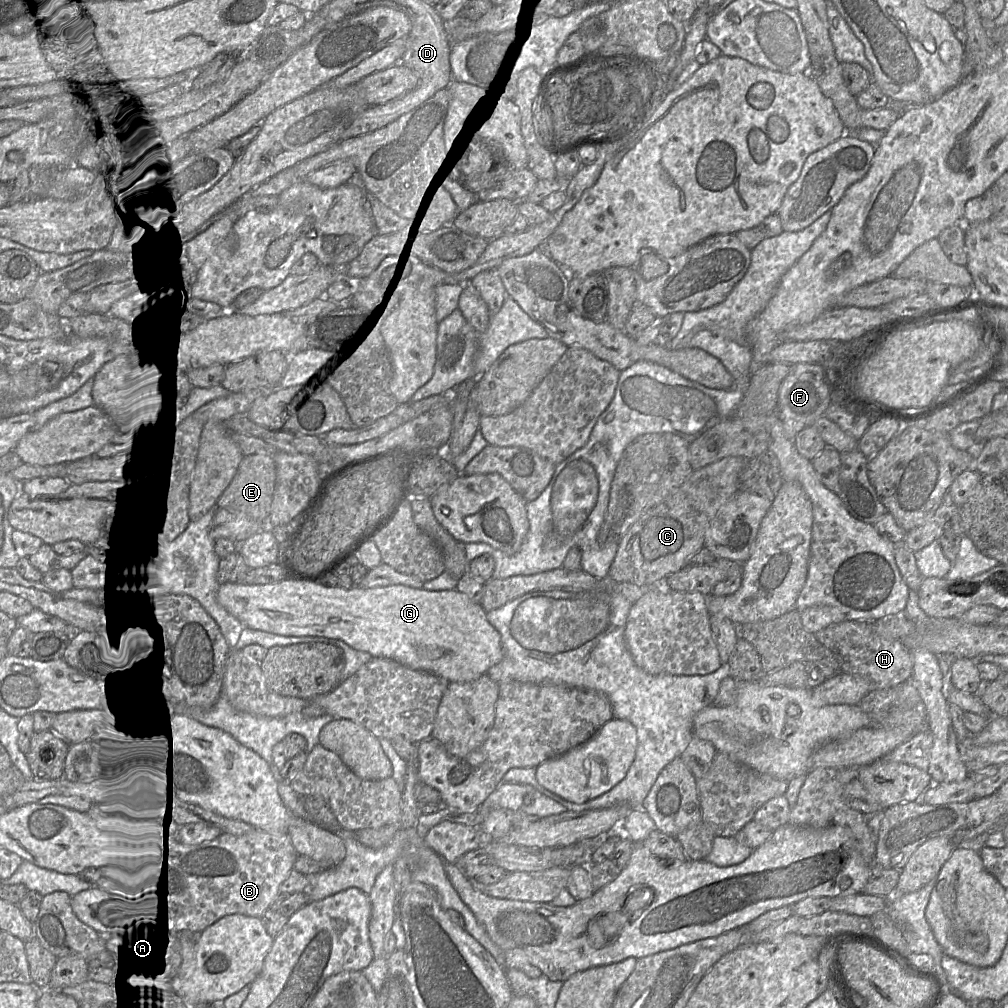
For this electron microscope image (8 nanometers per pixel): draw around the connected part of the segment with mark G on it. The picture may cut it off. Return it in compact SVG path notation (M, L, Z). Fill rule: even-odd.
M284 579L266 585L223 583L217 590L217 601L246 628L282 636L341 640L374 658L391 659L411 669L433 673L449 683L474 681L503 658L500 633L487 620L486 610L457 589L428 591L405 585L345 589L305 579Z

